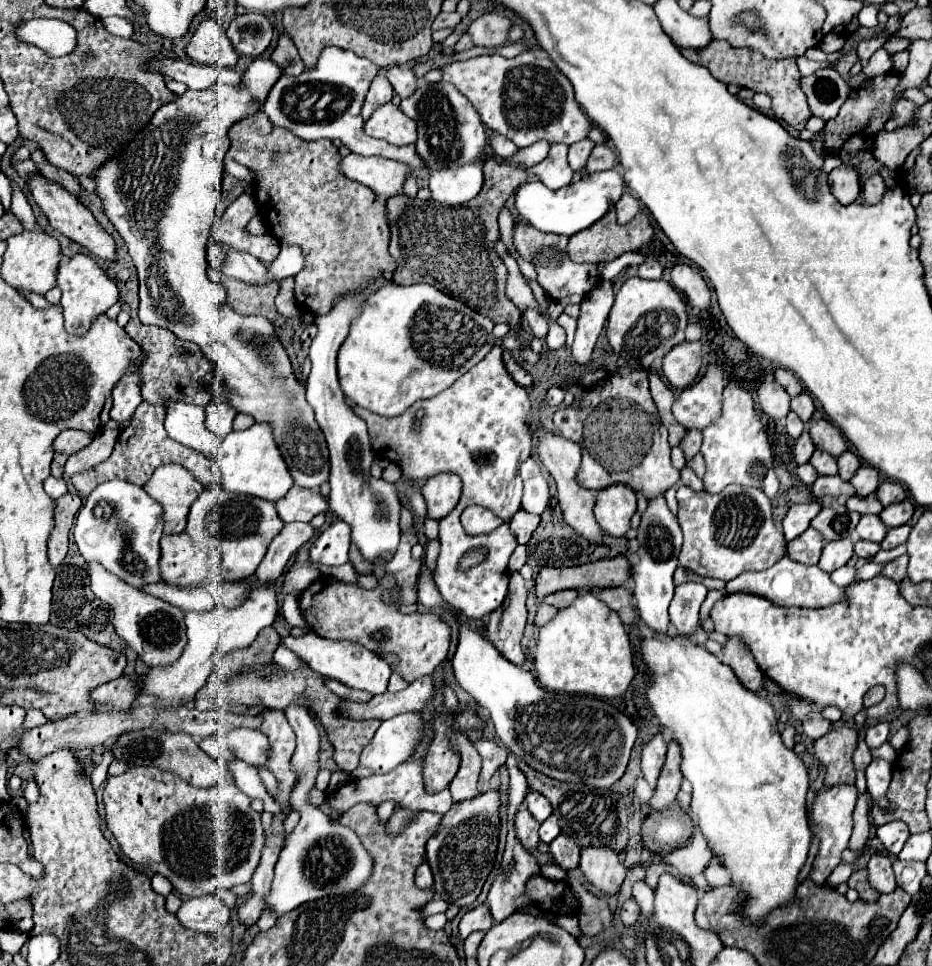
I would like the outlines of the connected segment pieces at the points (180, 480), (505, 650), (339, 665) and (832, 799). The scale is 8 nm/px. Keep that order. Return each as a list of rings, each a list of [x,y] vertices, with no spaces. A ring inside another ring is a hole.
[[[170,463],[152,473],[144,491],[162,505],[164,535],[172,535],[184,531],[188,509],[204,491],[204,485],[198,483],[182,465]]]
[[[518,571],[510,575],[510,591],[506,603],[490,615],[486,625],[488,641],[512,663],[522,663],[524,653],[520,647],[520,639],[526,625],[526,587],[524,579]]]
[[[308,631],[302,637],[284,637],[284,639],[280,639],[280,645],[288,647],[292,653],[296,653],[312,671],[320,673],[322,677],[336,679],[352,689],[362,689],[362,691],[368,691],[372,695],[386,691],[392,669],[388,667],[386,661],[382,661],[378,655],[374,655],[372,651],[362,647],[360,643],[324,639],[324,637],[316,635],[314,631]]]
[[[838,785],[836,789],[822,791],[812,807],[812,821],[816,823],[818,835],[820,835],[820,853],[814,861],[814,869],[810,873],[810,879],[818,885],[826,881],[826,877],[832,873],[832,869],[842,863],[842,851],[848,849],[850,833],[852,833],[852,811],[856,805],[856,787],[854,785]]]

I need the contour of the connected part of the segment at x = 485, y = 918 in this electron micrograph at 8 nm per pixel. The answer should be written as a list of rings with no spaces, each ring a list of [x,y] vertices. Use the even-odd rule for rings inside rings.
[[[478,905],[470,909],[462,919],[460,919],[460,937],[466,939],[474,931],[488,931],[492,927],[492,915],[488,913],[486,905]]]

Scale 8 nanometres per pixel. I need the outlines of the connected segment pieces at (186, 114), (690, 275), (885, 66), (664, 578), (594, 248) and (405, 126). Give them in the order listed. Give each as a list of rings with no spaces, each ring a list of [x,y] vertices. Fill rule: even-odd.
[[[256,59],[250,63],[250,67],[246,69],[244,73],[244,81],[240,87],[228,87],[228,85],[222,85],[222,87],[208,87],[204,91],[200,91],[200,95],[180,95],[176,99],[174,105],[166,105],[166,111],[156,111],[154,113],[154,121],[150,121],[140,133],[136,133],[136,137],[132,139],[132,143],[124,149],[122,157],[120,159],[112,159],[108,161],[108,165],[102,165],[98,171],[96,171],[96,189],[98,189],[98,195],[102,197],[102,207],[104,207],[104,213],[106,217],[112,221],[112,225],[116,227],[116,231],[122,235],[122,239],[126,241],[126,247],[128,247],[128,253],[130,257],[134,259],[134,265],[138,269],[138,279],[140,279],[140,307],[138,307],[138,319],[144,321],[146,325],[158,325],[158,327],[166,327],[170,331],[174,331],[178,337],[184,337],[188,341],[196,341],[196,345],[200,345],[202,353],[212,359],[216,363],[216,373],[222,377],[224,381],[224,387],[222,393],[224,397],[228,399],[228,403],[232,403],[236,407],[236,411],[240,413],[248,413],[252,415],[258,423],[270,423],[274,427],[274,439],[276,439],[276,445],[280,447],[282,451],[282,457],[290,469],[290,475],[294,477],[294,481],[300,485],[300,487],[306,487],[306,489],[312,489],[316,491],[322,483],[328,481],[330,477],[330,457],[328,457],[328,447],[326,447],[326,441],[324,441],[324,435],[314,419],[314,409],[308,405],[306,397],[304,397],[304,389],[302,385],[296,381],[294,373],[292,373],[292,367],[290,367],[290,359],[284,351],[284,347],[280,345],[276,333],[274,333],[274,327],[272,323],[266,319],[266,317],[244,317],[244,315],[238,315],[234,313],[228,303],[226,303],[226,291],[224,287],[220,287],[218,283],[212,283],[208,277],[206,277],[206,269],[208,269],[208,261],[206,261],[206,241],[210,237],[210,225],[214,221],[214,207],[220,199],[220,175],[224,171],[224,155],[230,147],[230,139],[228,139],[228,129],[232,125],[232,121],[236,121],[236,117],[244,117],[244,113],[256,113],[258,107],[260,107],[260,101],[266,97],[268,89],[278,81],[278,77],[282,75],[282,69],[272,63],[270,59]],[[176,121],[178,125],[176,127],[166,127],[168,123]]]
[[[676,265],[672,269],[672,285],[686,295],[690,305],[700,309],[706,309],[710,305],[710,289],[706,281],[688,265]]]
[[[878,49],[878,51],[870,57],[868,69],[864,67],[862,71],[864,71],[864,75],[866,75],[868,79],[872,79],[872,77],[876,77],[876,75],[890,73],[890,69],[892,69],[892,59],[890,59],[888,51],[886,51],[886,49]]]
[[[656,497],[656,501],[648,501],[648,509],[642,515],[642,523],[638,527],[640,551],[638,561],[634,563],[634,597],[636,607],[640,613],[640,619],[658,635],[666,635],[670,629],[668,619],[668,605],[674,595],[674,569],[678,567],[678,555],[682,547],[682,531],[674,519],[674,515],[668,511],[668,505],[664,497]]]
[[[612,207],[600,221],[596,221],[592,227],[576,233],[570,237],[568,243],[568,255],[576,263],[600,263],[600,261],[614,261],[626,251],[638,251],[642,245],[646,245],[654,235],[654,227],[650,223],[650,217],[646,213],[638,213],[630,223],[620,225],[616,221],[616,209]]]
[[[386,103],[372,113],[368,123],[364,123],[364,131],[392,145],[412,145],[416,141],[416,123],[394,103]]]

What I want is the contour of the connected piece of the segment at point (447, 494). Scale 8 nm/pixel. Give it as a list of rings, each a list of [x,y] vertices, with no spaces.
[[[440,473],[430,477],[422,487],[424,501],[428,505],[430,519],[444,519],[460,499],[460,477],[452,473]]]

